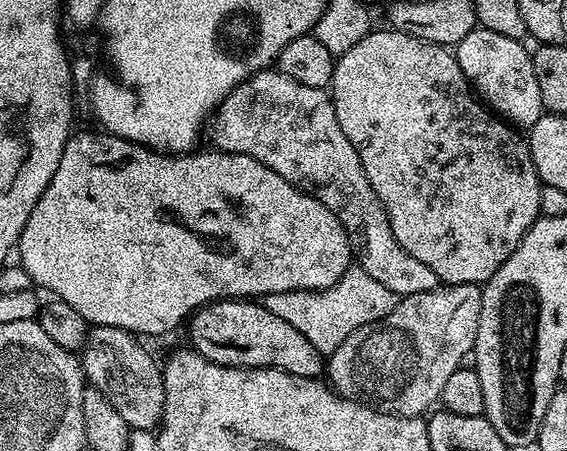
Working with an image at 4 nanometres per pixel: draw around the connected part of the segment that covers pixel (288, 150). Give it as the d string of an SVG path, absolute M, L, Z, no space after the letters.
M279 70L258 72L242 81L221 102L211 121L210 132L211 128L212 140L216 143L213 145L219 151L246 154L270 166L291 184L303 185L311 195L322 201L326 210L330 210L330 214L334 214L348 231L359 267L363 268L366 274L370 274L374 282L382 282L382 286L386 286L386 290L390 290L398 298L433 292L438 287L434 270L430 270L430 266L418 262L414 254L406 254L406 250L398 246L398 238L394 238L394 230L390 230L390 218L378 194L374 194L370 178L366 178L366 170L362 166L362 158L358 158L358 150L354 150L354 146L350 146L350 138L342 134L342 126L338 126L332 97L325 89L302 86L302 82L294 82L294 78L282 75Z

